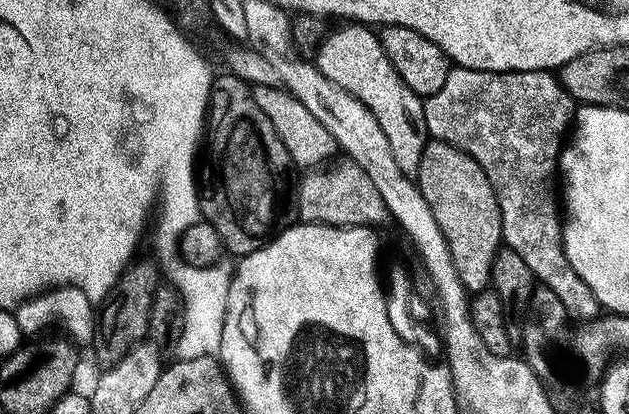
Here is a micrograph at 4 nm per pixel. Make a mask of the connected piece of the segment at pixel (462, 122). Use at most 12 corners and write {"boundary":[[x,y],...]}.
{"boundary":[[454,66],[426,133],[496,192],[505,245],[599,317],[562,247],[576,103],[548,70]]}

